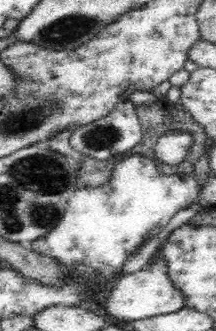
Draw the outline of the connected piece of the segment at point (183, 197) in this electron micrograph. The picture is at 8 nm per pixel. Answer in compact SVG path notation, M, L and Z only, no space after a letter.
M130 156L120 162L108 184L76 189L60 222L46 236L25 245L68 268L82 263L112 278L121 275L129 254L159 234L177 212L192 206L199 190L194 171L166 175L146 166L146 158Z

